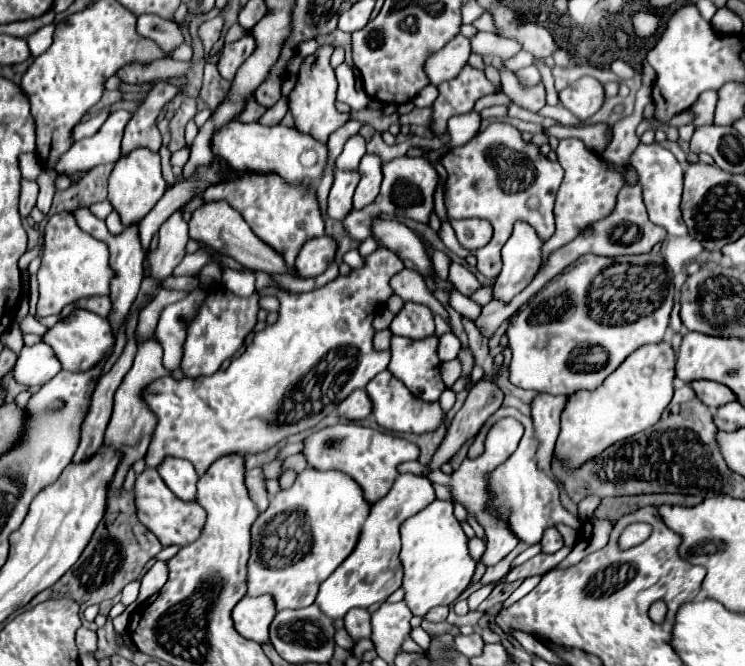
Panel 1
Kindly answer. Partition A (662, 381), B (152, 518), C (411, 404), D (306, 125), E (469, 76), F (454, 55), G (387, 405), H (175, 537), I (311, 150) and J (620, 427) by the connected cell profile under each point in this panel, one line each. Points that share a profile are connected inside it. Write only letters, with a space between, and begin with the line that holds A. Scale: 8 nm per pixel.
A J
B H
C G
D
E
F
I

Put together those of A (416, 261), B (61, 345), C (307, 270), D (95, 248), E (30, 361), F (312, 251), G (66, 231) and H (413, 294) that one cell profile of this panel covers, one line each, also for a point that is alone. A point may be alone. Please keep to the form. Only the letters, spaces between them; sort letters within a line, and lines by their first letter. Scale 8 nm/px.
A
B
C F
D G
E
H

